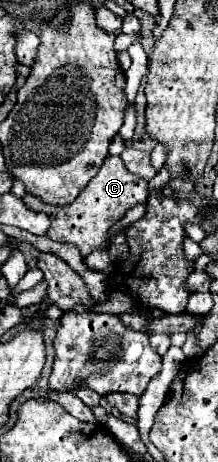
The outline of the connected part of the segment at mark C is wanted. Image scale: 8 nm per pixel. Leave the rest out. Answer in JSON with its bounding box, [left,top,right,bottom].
[22,156,148,258]

